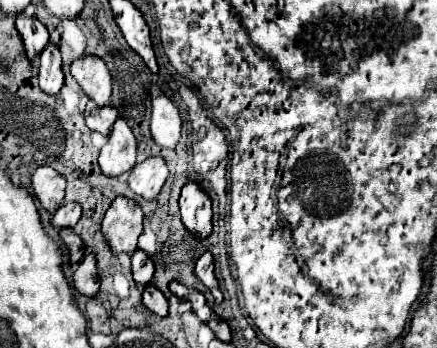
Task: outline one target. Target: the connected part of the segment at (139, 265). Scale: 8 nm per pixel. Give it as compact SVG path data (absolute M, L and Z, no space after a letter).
M137 249L131 255L131 269L133 269L133 279L141 285L149 285L153 281L153 261L149 259L149 255L141 249Z

